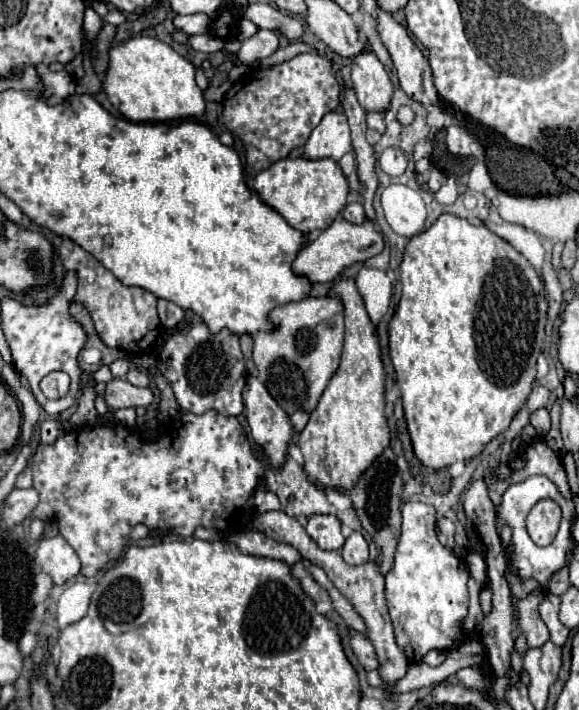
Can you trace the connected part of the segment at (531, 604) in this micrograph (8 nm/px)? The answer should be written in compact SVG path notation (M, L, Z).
M537 586L527 598L517 600L517 628L527 638L527 648L539 648L549 640L549 630L539 616L537 604L541 604L545 588Z

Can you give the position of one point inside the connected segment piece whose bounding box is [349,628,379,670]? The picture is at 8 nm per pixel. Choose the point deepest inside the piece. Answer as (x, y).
(363, 649)

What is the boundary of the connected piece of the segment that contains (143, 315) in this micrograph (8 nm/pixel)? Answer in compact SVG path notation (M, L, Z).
M69 238L61 240L57 254L67 270L75 270L79 280L83 278L81 290L77 286L77 294L73 300L83 302L87 306L101 340L111 348L121 348L133 354L151 352L153 342L159 334L159 316L155 310L157 298L151 292L145 292L143 288L121 284L99 260L95 260L89 252L85 252Z

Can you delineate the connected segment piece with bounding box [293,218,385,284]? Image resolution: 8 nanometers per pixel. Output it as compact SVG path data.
M347 220L333 222L329 228L321 230L313 240L299 252L297 260L293 262L293 270L301 276L307 276L313 284L317 282L331 282L339 276L339 272L355 262L363 262L383 250L383 234L375 228L373 220L365 220L363 224L351 224Z

